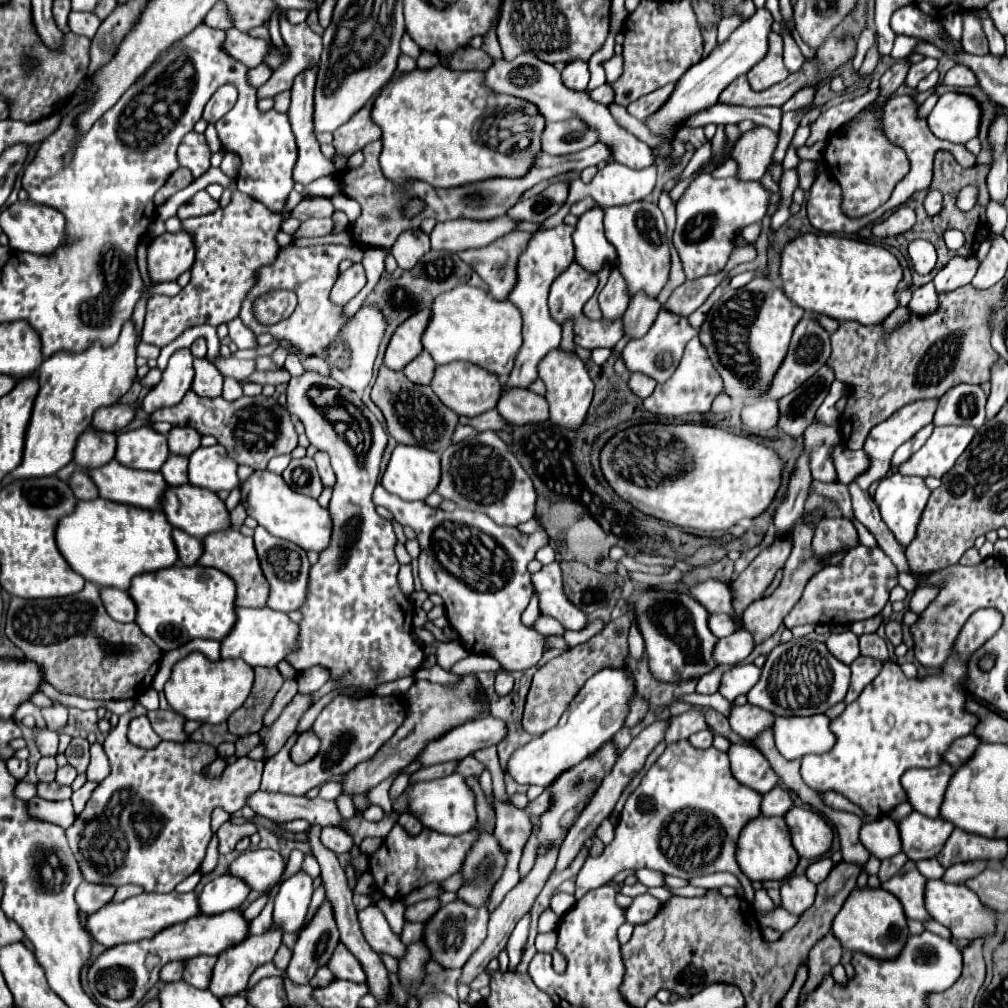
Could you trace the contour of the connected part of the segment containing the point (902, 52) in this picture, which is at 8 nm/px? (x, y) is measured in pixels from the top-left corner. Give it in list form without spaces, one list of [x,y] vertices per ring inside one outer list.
[[[897,35],[895,47],[893,47],[893,51],[891,51],[891,57],[895,57],[895,59],[905,59],[905,57],[909,57],[909,55],[915,51],[915,47],[921,45],[921,43],[925,43],[925,41],[919,39],[919,37]]]

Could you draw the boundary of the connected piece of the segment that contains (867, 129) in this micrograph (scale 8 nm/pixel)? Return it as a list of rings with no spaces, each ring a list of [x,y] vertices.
[[[895,63],[879,81],[879,95],[877,99],[863,109],[857,117],[849,121],[849,127],[845,131],[837,131],[827,139],[825,151],[823,151],[823,161],[831,175],[837,179],[843,191],[843,203],[841,209],[847,217],[859,219],[869,213],[873,213],[877,207],[881,207],[891,191],[895,189],[895,183],[901,181],[909,173],[909,159],[901,147],[895,143],[889,143],[885,139],[885,133],[881,129],[881,111],[883,103],[895,93],[895,89],[905,81],[905,75],[909,71],[911,63]]]

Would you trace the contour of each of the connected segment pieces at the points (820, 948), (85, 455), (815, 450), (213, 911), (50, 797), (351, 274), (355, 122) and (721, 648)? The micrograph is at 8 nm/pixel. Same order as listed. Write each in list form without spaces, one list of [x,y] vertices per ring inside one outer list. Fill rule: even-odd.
[[[827,933],[825,939],[821,939],[809,953],[809,961],[807,961],[807,969],[809,969],[809,975],[807,975],[807,981],[801,989],[801,995],[799,995],[799,1003],[803,1003],[807,999],[807,995],[811,995],[817,987],[819,987],[819,981],[827,975],[831,975],[833,967],[841,961],[841,955],[843,955],[843,949],[839,945],[839,941],[833,937],[833,933]]]
[[[87,429],[77,441],[73,461],[81,469],[97,467],[97,465],[107,463],[109,459],[113,459],[115,457],[115,449],[117,449],[117,437],[113,433]]]
[[[813,423],[811,429],[804,432],[804,447],[809,453],[809,467],[813,479],[824,483],[837,480],[833,469],[831,453],[838,443],[842,441],[838,427],[825,427],[821,423]]]
[[[225,873],[203,887],[199,895],[199,905],[205,915],[217,915],[229,909],[239,909],[247,901],[249,893],[251,887],[243,883],[243,879]]]
[[[37,783],[37,795],[47,801],[59,801],[71,797],[71,787],[63,787],[59,783]]]
[[[361,263],[351,265],[345,273],[339,275],[339,279],[335,281],[333,289],[331,289],[331,303],[343,307],[347,305],[363,287],[365,287],[367,279],[365,279],[365,271]]]
[[[373,99],[361,111],[357,111],[357,115],[353,115],[353,119],[349,119],[349,123],[341,125],[333,133],[333,145],[335,145],[337,153],[343,153],[349,157],[351,153],[361,151],[367,143],[377,141],[381,137],[381,129],[377,125],[373,125],[373,121],[369,117],[371,103],[373,103]]]
[[[741,629],[717,641],[717,647],[713,647],[713,659],[717,665],[735,665],[743,661],[751,651],[753,651],[753,637],[751,633]]]

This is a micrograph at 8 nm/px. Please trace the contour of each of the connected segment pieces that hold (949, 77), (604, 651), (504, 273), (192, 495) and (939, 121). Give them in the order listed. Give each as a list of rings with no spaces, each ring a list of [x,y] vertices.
[[[955,65],[945,73],[943,85],[949,87],[971,87],[977,83],[977,77],[973,75],[973,71],[969,71],[969,67],[965,65]]]
[[[621,615],[619,619],[613,619],[605,625],[603,631],[593,635],[589,641],[567,649],[559,657],[551,659],[543,667],[537,669],[533,675],[533,683],[527,695],[525,711],[523,711],[523,729],[531,735],[543,735],[551,727],[557,725],[559,717],[571,703],[571,699],[577,695],[577,691],[585,685],[585,681],[595,675],[595,671],[603,667],[621,667],[625,663],[627,655],[627,633],[629,633],[631,619],[629,615]]]
[[[511,231],[485,247],[467,249],[459,255],[489,285],[489,293],[495,299],[505,299],[515,285],[517,257],[525,249],[529,237],[531,233],[527,231]]]
[[[189,483],[181,485],[181,487],[169,487],[167,489],[165,501],[163,501],[163,511],[165,511],[167,519],[173,523],[173,527],[183,529],[185,533],[189,533],[189,535],[193,535],[197,539],[205,539],[209,533],[225,531],[225,529],[231,527],[229,509],[217,497],[217,493],[213,493],[209,489],[189,485]]]
[[[949,91],[929,113],[929,127],[939,139],[967,143],[979,135],[981,105],[973,95]]]

